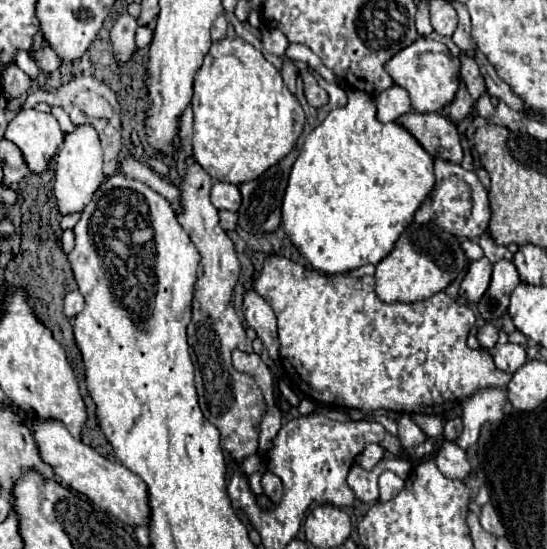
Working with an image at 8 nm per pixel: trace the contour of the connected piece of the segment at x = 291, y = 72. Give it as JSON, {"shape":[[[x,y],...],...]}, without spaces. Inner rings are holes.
{"shape":[[[285,60],[281,74],[283,74],[283,80],[285,80],[289,92],[295,94],[295,80],[297,80],[297,68],[295,68],[295,64],[289,62],[289,60]]]}

